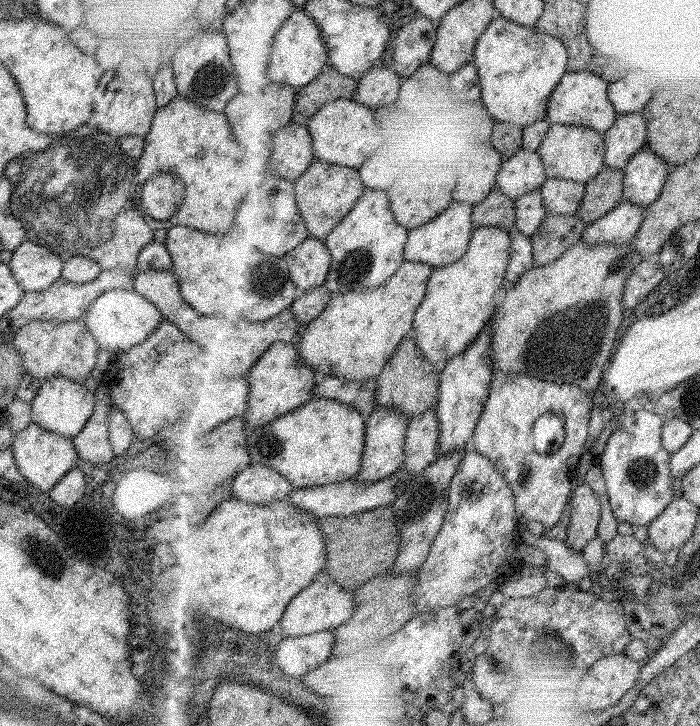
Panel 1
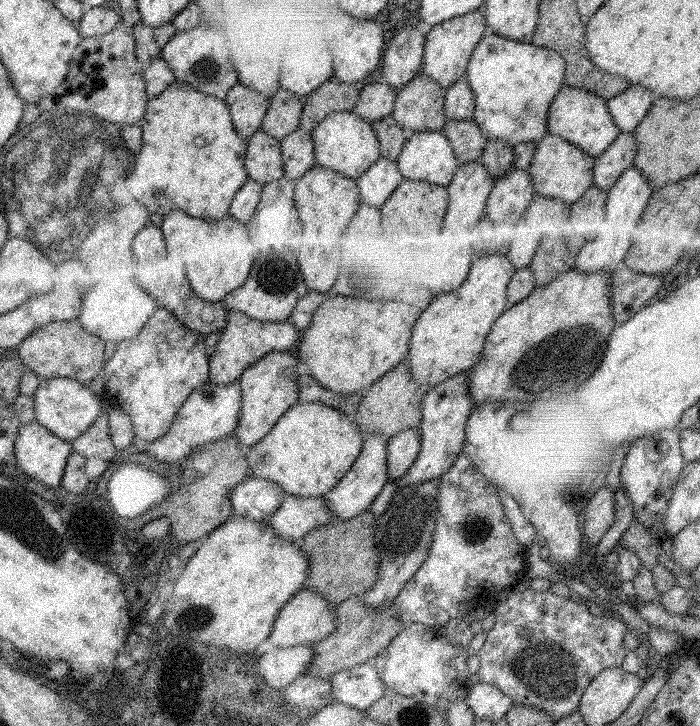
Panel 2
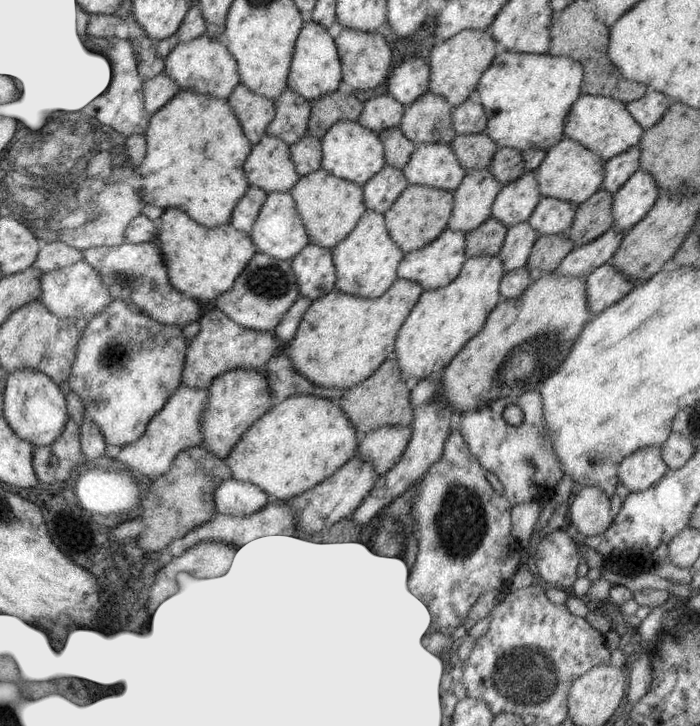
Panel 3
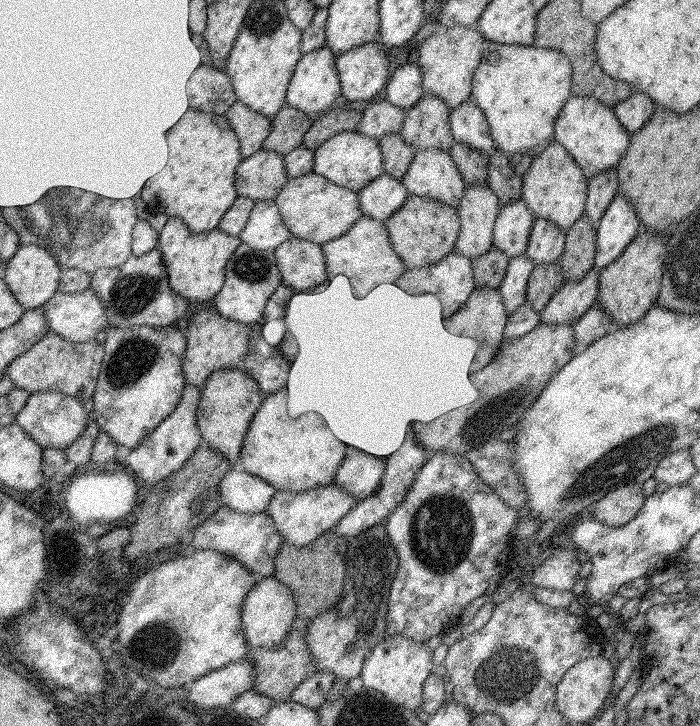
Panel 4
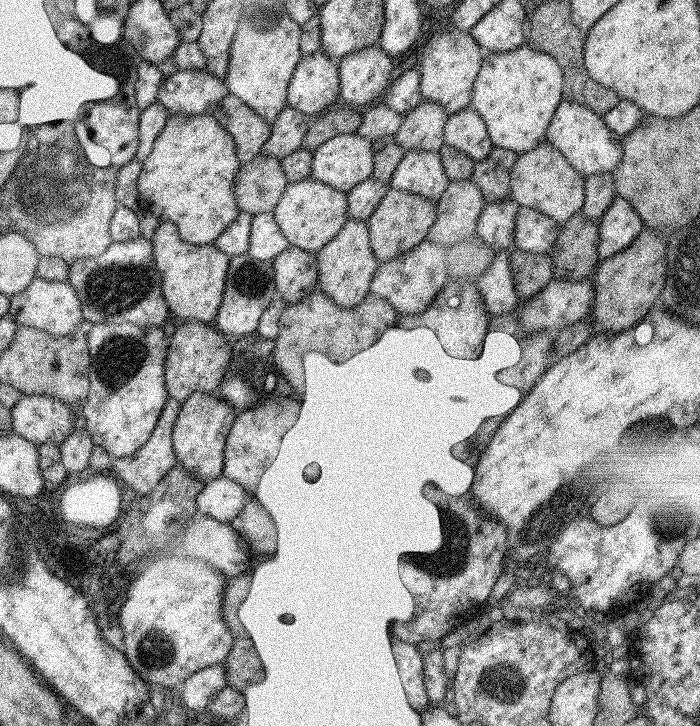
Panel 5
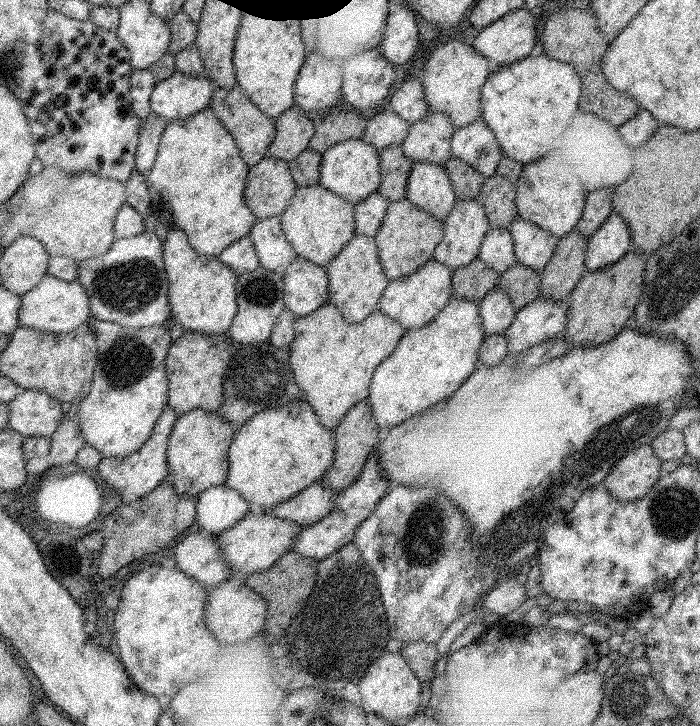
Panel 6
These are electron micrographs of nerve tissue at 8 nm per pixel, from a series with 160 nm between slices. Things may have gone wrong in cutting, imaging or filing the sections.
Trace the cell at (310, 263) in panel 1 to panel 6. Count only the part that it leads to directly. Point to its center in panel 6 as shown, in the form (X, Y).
(305, 286)

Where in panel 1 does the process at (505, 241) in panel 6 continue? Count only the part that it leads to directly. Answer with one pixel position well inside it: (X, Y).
(523, 172)

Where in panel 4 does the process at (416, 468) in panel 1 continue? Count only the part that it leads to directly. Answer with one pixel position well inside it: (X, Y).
(361, 474)

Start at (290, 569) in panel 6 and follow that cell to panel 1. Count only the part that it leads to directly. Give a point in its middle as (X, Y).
(361, 545)

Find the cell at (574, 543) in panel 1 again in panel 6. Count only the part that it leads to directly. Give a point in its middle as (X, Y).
(631, 478)

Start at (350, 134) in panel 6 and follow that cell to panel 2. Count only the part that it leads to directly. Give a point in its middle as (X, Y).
(331, 96)

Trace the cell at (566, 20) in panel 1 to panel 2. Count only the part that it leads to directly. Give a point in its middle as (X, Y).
(559, 27)

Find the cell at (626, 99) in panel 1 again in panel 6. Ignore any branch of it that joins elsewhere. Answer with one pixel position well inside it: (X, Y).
(635, 132)

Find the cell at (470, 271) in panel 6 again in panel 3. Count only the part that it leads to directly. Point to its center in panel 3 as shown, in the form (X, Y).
(486, 240)

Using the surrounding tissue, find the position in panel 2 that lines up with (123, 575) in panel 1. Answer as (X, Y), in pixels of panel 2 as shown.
(133, 568)

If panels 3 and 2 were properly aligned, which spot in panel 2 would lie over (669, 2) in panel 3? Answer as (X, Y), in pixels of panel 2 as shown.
(649, 1)

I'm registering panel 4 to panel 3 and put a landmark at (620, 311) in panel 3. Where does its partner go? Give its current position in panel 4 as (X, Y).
(623, 337)

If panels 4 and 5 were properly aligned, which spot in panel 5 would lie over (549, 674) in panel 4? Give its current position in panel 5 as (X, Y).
(548, 685)

